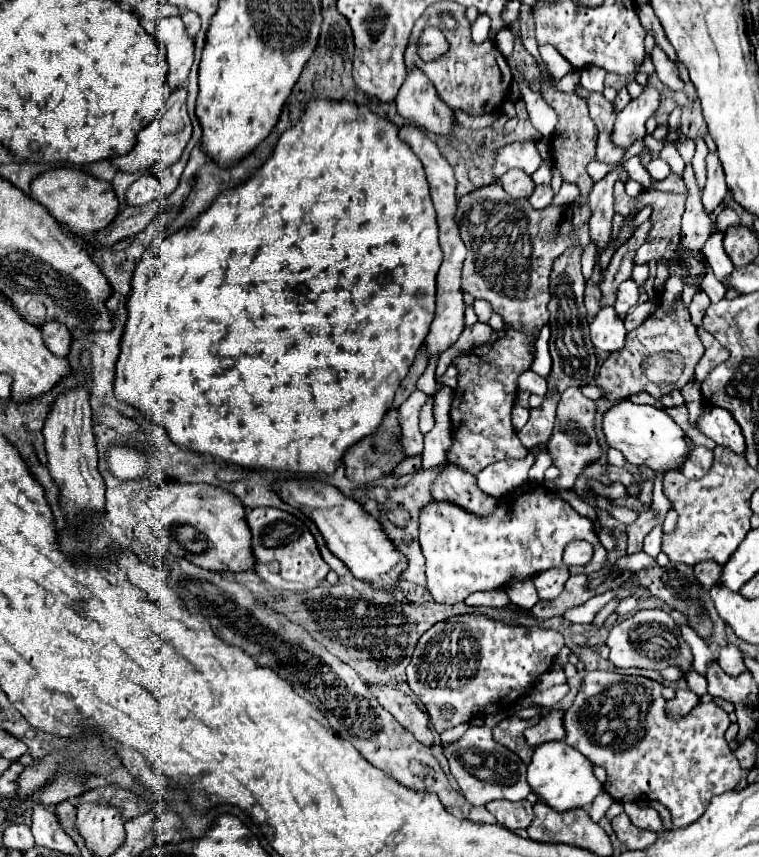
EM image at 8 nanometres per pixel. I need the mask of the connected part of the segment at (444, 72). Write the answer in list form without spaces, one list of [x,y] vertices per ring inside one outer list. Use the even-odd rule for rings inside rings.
[[[435,3],[431,5],[415,23],[411,37],[409,37],[409,45],[405,49],[405,65],[407,69],[419,67],[435,85],[437,95],[451,107],[451,109],[459,109],[467,115],[485,115],[485,113],[497,113],[501,103],[507,99],[509,95],[509,85],[513,81],[513,75],[509,71],[509,65],[505,61],[505,57],[499,53],[499,49],[495,47],[493,41],[485,41],[481,45],[475,45],[471,41],[471,23],[465,19],[465,7],[461,7],[459,3]],[[443,13],[451,13],[457,15],[457,29],[449,31],[445,29],[447,41],[449,41],[449,51],[447,55],[443,55],[437,61],[431,63],[419,63],[419,55],[417,55],[417,37],[421,33],[421,27],[427,25],[439,25],[439,15]]]

